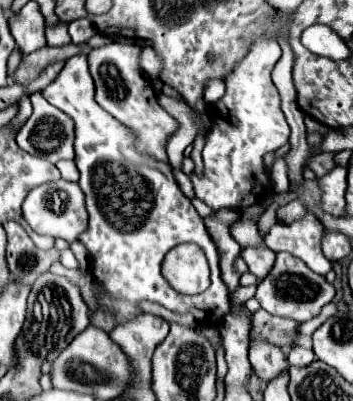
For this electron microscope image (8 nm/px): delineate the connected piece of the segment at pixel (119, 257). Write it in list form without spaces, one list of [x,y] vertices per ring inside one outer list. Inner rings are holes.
[[[87,57],[67,59],[59,77],[41,93],[51,105],[75,121],[75,163],[81,173],[79,185],[87,197],[89,211],[89,229],[79,237],[79,241],[91,253],[93,275],[97,273],[95,277],[101,289],[107,291],[99,297],[99,307],[111,309],[119,323],[141,313],[137,303],[145,299],[161,303],[171,311],[191,311],[205,319],[219,309],[219,321],[207,321],[207,325],[221,325],[221,319],[229,313],[229,291],[221,279],[219,251],[193,203],[181,193],[171,165],[141,155],[135,149],[133,131],[99,107]],[[179,243],[197,243],[211,265],[213,285],[197,297],[177,293],[162,276],[165,253]]]

